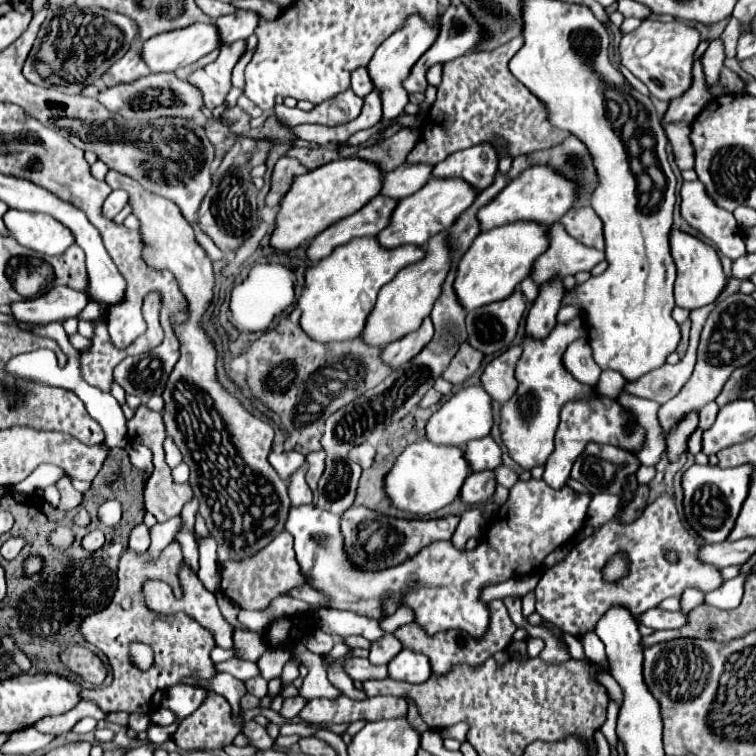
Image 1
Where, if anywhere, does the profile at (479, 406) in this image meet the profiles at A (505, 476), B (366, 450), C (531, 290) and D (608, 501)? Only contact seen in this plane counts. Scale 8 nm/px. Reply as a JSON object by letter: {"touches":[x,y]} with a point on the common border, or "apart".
{"A":"apart","B":"apart","C":"apart","D":"apart"}

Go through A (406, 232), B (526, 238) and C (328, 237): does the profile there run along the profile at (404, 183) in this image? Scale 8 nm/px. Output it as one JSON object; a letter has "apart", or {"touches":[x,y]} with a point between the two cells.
{"A":{"touches":[417,190]},"B":"apart","C":{"touches":[388,196]}}

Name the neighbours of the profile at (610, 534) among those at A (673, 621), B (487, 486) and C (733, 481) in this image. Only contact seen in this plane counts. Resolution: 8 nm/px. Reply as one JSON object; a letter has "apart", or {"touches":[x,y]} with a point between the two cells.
{"A":{"touches":[646,610]},"B":"apart","C":{"touches":[689,528]}}

